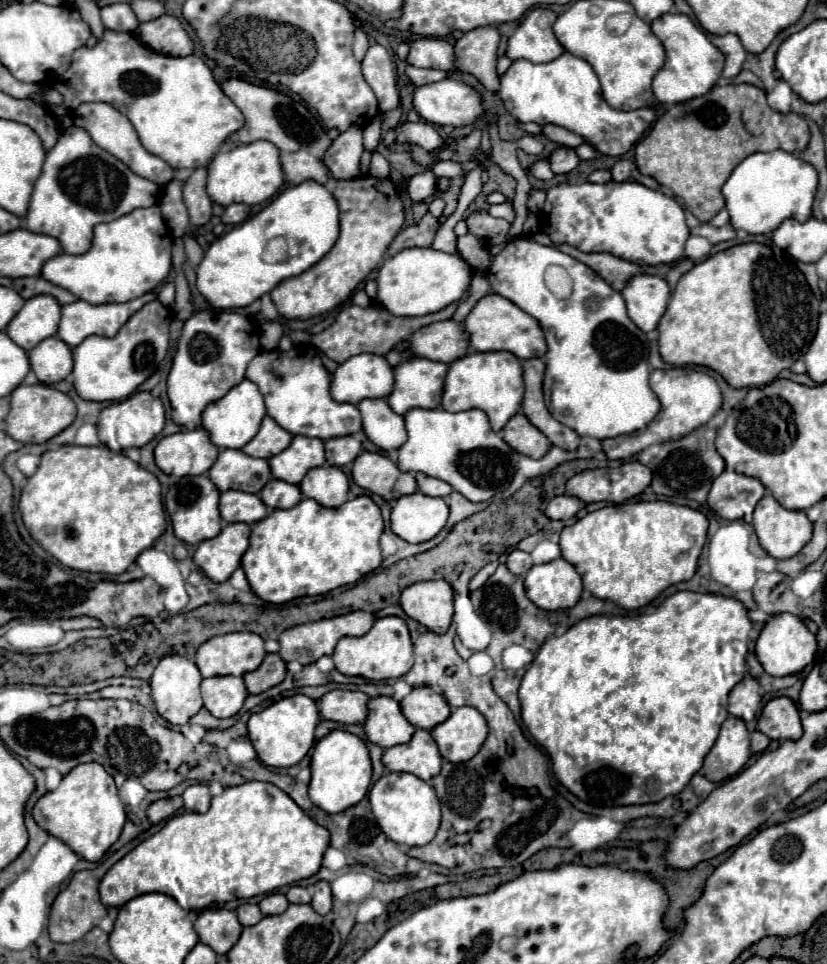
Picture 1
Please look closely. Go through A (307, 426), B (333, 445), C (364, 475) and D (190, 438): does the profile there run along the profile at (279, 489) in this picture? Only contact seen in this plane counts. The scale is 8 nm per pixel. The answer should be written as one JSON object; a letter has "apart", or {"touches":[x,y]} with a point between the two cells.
{"A":"apart","B":"apart","C":"apart","D":"apart"}

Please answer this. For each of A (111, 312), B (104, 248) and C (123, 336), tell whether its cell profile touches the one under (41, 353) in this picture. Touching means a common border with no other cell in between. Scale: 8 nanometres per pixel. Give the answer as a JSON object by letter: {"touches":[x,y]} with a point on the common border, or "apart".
{"A":{"touches":[64,341]},"B":"apart","C":{"touches":[73,363]}}

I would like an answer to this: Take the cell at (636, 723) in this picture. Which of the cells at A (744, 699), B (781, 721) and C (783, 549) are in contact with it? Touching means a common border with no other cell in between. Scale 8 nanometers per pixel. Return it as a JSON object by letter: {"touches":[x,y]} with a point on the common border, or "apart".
{"A":{"touches":[730,691]},"B":"apart","C":"apart"}

